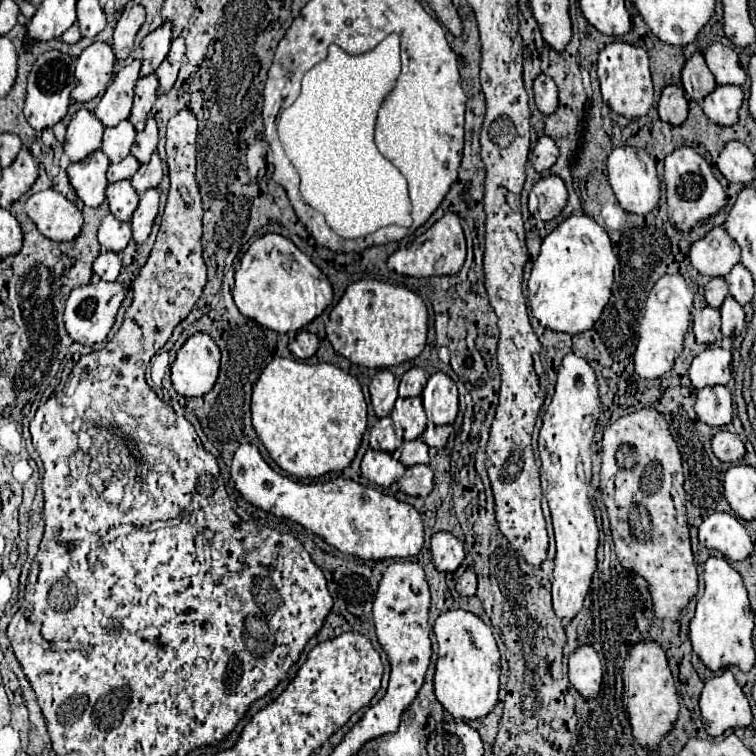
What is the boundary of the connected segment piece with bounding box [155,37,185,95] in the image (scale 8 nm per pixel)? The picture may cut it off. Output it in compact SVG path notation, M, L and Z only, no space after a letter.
M177 37L177 39L173 39L173 43L171 43L169 55L165 57L165 61L163 61L163 63L159 65L159 69L155 71L155 75L159 77L159 89L157 89L159 95L161 95L161 93L167 93L167 91L175 85L183 55L185 55L185 39L183 39L183 37Z

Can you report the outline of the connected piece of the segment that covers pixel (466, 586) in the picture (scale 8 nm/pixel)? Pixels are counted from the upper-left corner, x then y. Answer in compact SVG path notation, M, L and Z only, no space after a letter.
M469 565L467 569L459 571L459 575L455 577L455 583L457 583L457 591L459 591L461 595L465 595L465 597L475 595L475 591L477 591L477 577L475 577L473 567Z

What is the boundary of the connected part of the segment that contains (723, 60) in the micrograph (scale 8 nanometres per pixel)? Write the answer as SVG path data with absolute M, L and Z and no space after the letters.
M711 43L705 51L705 61L717 79L717 85L743 85L747 75L739 65L737 53L721 43Z

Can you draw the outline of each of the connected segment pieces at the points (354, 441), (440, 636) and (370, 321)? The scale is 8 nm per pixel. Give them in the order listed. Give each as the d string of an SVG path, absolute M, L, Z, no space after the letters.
M275 359L261 371L251 397L251 415L253 415L253 427L267 447L271 459L287 473L301 477L301 479L313 479L331 471L345 469L363 439L363 433L367 429L367 403L361 391L361 385L355 377L345 373L343 369L329 365L329 363L303 363L295 359Z
M453 609L441 613L433 625L439 643L435 663L435 697L455 719L481 719L489 715L497 703L499 693L499 649L493 639L491 627L485 625L475 613Z
M361 279L351 283L345 289L345 295L341 297L341 301L333 307L327 321L327 339L331 341L333 349L339 355L347 357L351 363L371 367L371 369L377 369L377 367L383 369L383 367L399 365L407 359L415 359L423 351L425 339L427 339L427 319L429 319L427 305L413 291L405 287L395 287L391 283L383 283L377 279Z

